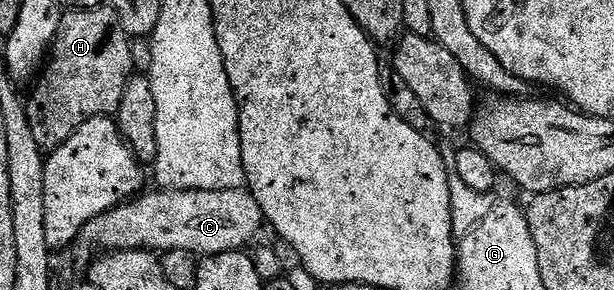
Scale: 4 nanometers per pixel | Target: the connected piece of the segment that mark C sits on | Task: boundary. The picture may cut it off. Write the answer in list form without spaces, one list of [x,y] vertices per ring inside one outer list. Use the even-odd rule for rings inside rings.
[[[243,188],[237,190],[166,190],[144,191],[142,194],[110,208],[83,227],[81,244],[100,248],[100,253],[124,252],[145,248],[162,254],[169,250],[189,250],[196,257],[216,256],[222,252],[238,252],[265,228],[261,206]]]

